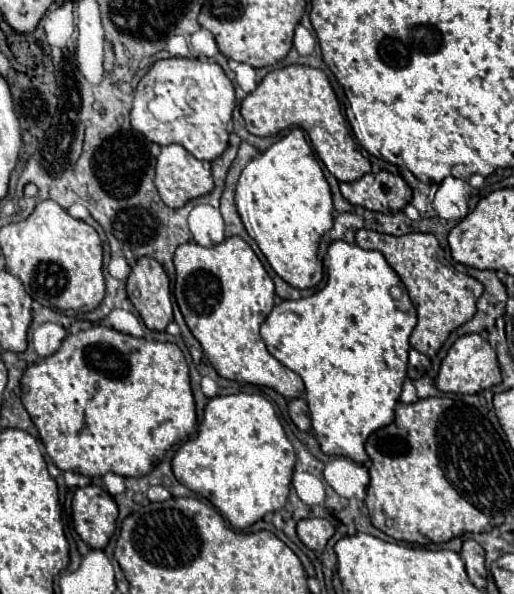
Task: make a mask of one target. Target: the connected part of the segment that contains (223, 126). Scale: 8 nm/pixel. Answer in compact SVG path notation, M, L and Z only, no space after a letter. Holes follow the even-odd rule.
M166 58L166 60L158 60L148 70L148 74L138 82L138 88L134 94L134 104L130 110L130 122L132 122L132 128L142 132L150 142L156 142L160 146L182 144L198 160L212 162L212 160L220 158L222 152L228 148L228 122L232 120L234 106L236 106L234 86L216 62L200 62L196 58ZM176 80L190 82L186 102L192 112L188 112L172 122L160 122L148 110L148 102L156 96L154 84L156 82L176 82Z

